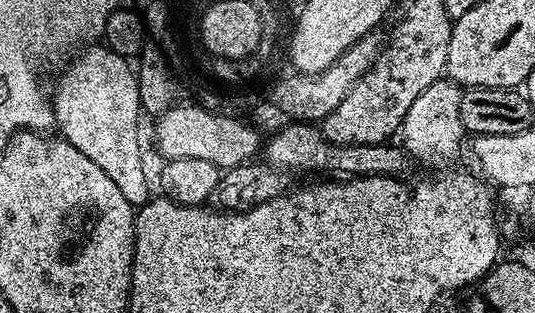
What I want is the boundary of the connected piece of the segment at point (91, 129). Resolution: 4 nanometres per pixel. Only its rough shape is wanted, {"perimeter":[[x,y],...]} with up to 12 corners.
{"perimeter":[[83,46],[52,106],[137,209],[150,202],[131,60]]}

